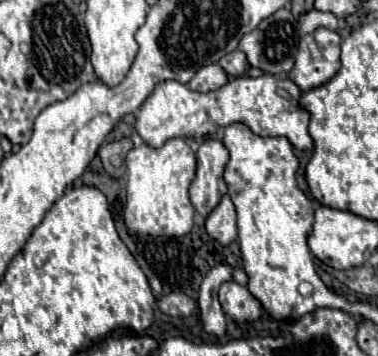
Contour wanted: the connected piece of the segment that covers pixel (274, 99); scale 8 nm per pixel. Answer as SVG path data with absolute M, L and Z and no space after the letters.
M273 75L235 77L229 79L229 85L209 93L191 91L179 81L163 81L141 105L135 119L135 133L149 147L161 147L173 137L205 139L231 123L243 123L261 137L287 137L293 147L309 151L313 147L307 131L309 113L299 109L299 97L301 91L293 81L277 81Z

